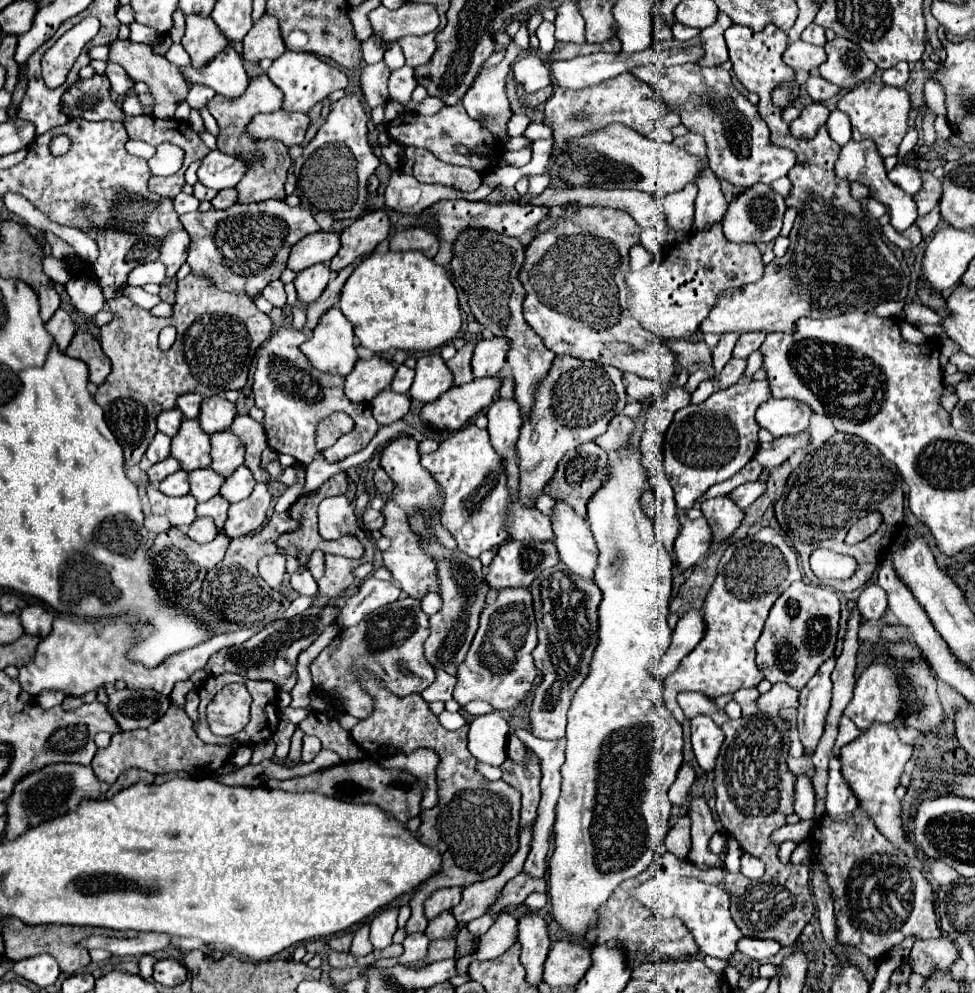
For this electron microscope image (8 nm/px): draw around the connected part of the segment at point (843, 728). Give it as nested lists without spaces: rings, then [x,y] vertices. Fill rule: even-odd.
[[[843,716],[841,718],[841,724],[839,724],[839,736],[835,740],[835,750],[839,752],[839,748],[843,748],[845,744],[853,742],[859,736],[861,736],[861,730],[851,720],[847,720],[847,716]]]

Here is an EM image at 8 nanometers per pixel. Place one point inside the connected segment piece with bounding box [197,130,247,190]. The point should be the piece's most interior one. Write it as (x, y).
(217, 171)

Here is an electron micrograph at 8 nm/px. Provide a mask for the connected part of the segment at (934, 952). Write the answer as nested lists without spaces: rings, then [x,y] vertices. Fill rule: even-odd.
[[[944,934],[937,939],[919,940],[911,950],[911,968],[915,974],[927,976],[933,968],[948,968],[959,953],[953,941]]]

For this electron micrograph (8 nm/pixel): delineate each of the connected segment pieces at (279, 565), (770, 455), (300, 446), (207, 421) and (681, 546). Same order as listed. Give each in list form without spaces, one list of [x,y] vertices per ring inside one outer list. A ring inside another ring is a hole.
[[[277,552],[271,556],[265,556],[259,560],[259,576],[271,586],[271,588],[279,588],[283,582],[283,574],[285,574],[285,558]]]
[[[807,432],[803,434],[795,434],[795,436],[783,436],[783,438],[775,438],[769,444],[761,444],[755,460],[763,466],[763,468],[775,468],[781,466],[791,454],[795,454],[797,450],[805,448],[811,442],[811,436]]]
[[[281,326],[261,348],[259,348],[259,360],[255,370],[255,382],[253,382],[253,394],[255,404],[265,412],[265,434],[271,450],[277,454],[289,454],[301,464],[309,464],[315,454],[315,428],[317,422],[331,412],[345,412],[355,420],[355,428],[341,436],[331,448],[323,450],[323,456],[329,462],[345,460],[349,454],[359,452],[365,448],[375,432],[379,430],[379,424],[371,416],[371,410],[367,404],[355,404],[347,400],[343,392],[343,378],[341,376],[329,376],[315,370],[299,346],[307,340],[307,334],[301,330],[295,330],[293,326]]]
[[[211,396],[205,398],[201,404],[201,414],[199,414],[199,426],[207,434],[215,434],[221,430],[227,430],[237,416],[235,404],[221,398],[221,396]]]
[[[681,514],[681,532],[675,540],[675,554],[677,554],[677,568],[673,574],[681,574],[685,568],[691,568],[697,560],[701,560],[711,546],[711,526],[701,516],[697,520],[689,520]]]

